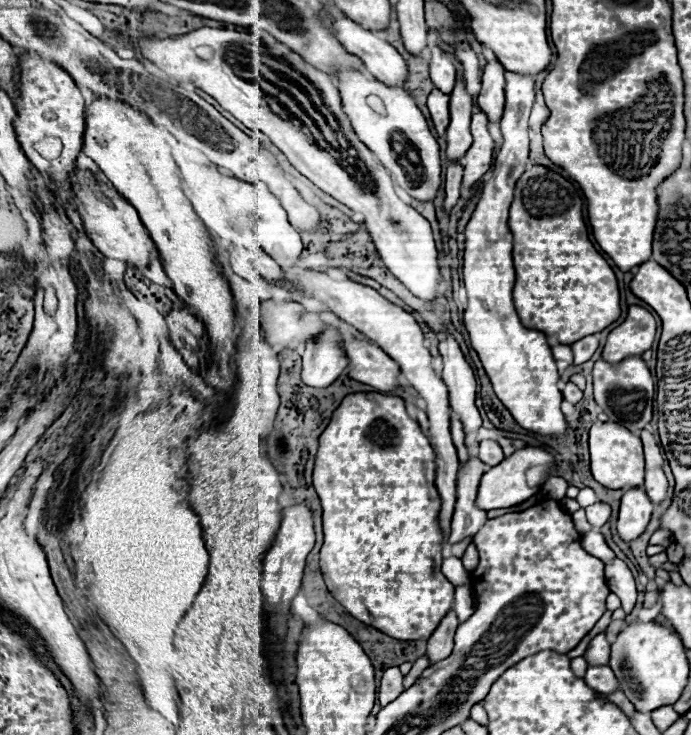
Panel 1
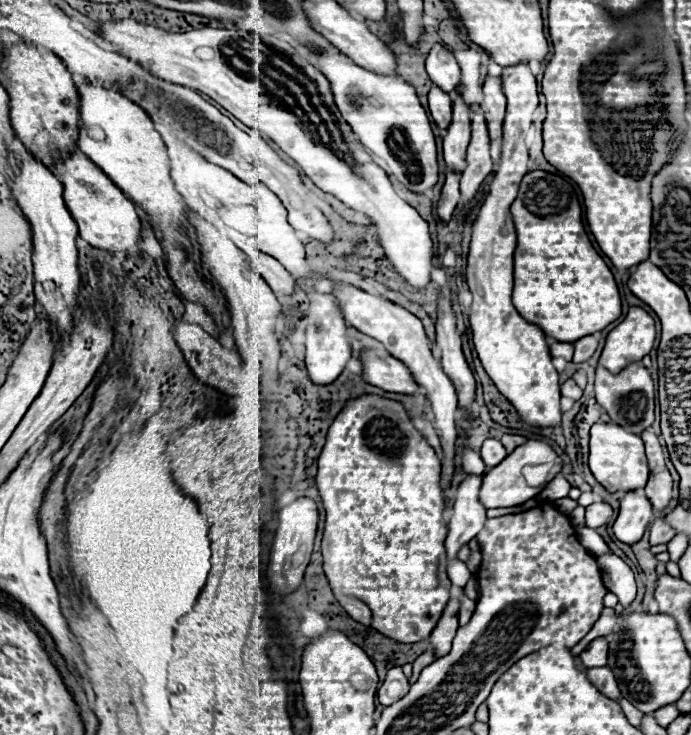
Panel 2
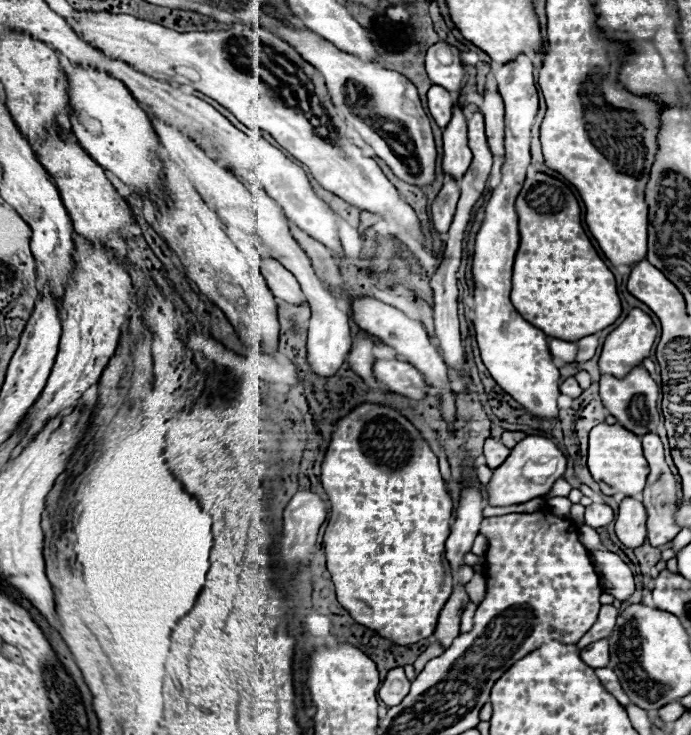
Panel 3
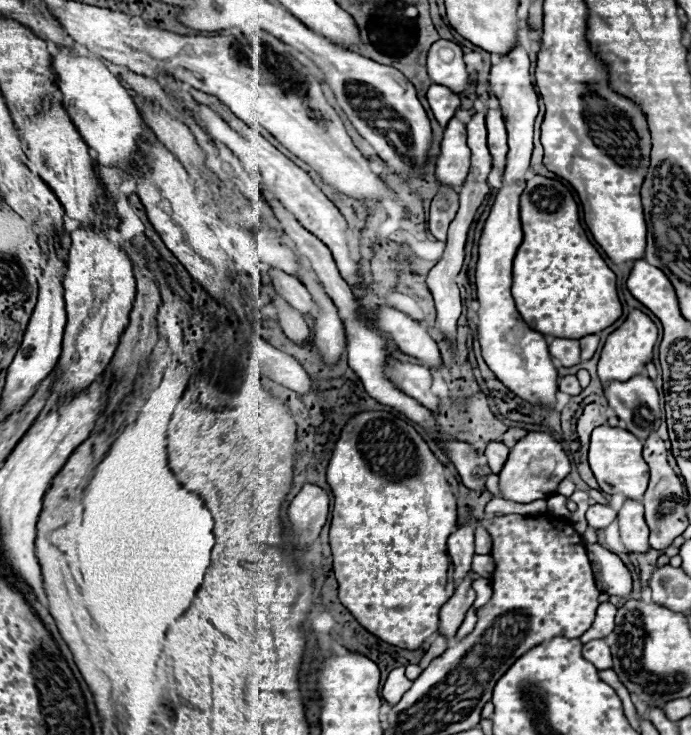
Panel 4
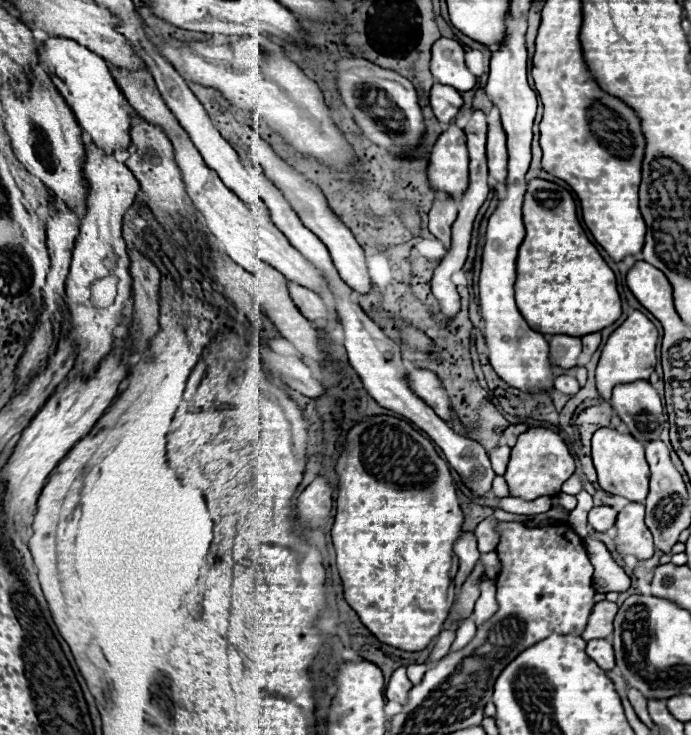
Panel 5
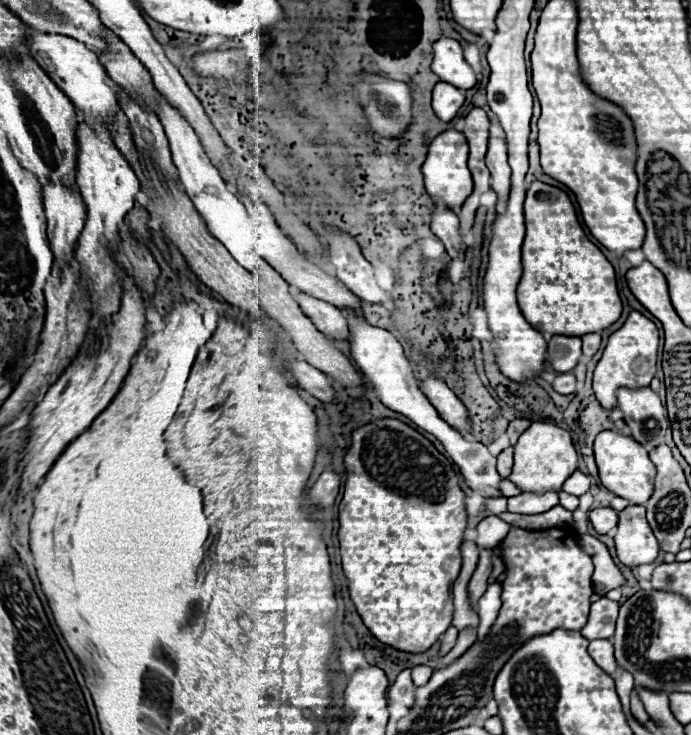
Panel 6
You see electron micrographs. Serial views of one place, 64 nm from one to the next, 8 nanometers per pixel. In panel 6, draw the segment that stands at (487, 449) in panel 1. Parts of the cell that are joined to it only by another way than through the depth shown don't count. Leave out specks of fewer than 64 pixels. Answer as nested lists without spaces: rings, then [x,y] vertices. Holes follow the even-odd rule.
[[[508,446],[508,448],[502,450],[500,456],[498,456],[498,472],[500,472],[502,478],[510,478],[510,468],[512,468],[512,464],[514,464],[514,450],[512,450],[512,446]]]

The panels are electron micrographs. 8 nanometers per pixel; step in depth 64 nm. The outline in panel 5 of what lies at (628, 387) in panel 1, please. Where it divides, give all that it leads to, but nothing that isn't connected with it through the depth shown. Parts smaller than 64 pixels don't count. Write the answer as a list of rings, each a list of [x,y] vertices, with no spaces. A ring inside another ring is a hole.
[[[638,380],[632,384],[614,386],[610,404],[628,426],[630,434],[640,442],[658,440],[664,424],[668,422],[660,396],[650,382]]]

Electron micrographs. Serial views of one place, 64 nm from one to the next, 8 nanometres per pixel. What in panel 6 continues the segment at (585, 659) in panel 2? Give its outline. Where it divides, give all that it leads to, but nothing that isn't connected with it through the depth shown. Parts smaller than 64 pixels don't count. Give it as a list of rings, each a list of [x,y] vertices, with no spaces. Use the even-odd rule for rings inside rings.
[[[592,640],[588,646],[588,652],[606,674],[614,674],[618,664],[614,658],[614,646],[608,640]]]

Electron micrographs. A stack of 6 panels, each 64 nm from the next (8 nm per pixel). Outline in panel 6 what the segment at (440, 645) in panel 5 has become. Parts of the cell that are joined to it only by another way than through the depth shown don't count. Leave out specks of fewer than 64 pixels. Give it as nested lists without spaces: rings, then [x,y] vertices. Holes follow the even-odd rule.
[[[450,626],[450,628],[444,632],[444,636],[442,636],[442,648],[440,648],[440,656],[444,656],[448,650],[452,650],[452,648],[454,648],[456,638],[458,638],[458,630],[456,630],[454,626]]]

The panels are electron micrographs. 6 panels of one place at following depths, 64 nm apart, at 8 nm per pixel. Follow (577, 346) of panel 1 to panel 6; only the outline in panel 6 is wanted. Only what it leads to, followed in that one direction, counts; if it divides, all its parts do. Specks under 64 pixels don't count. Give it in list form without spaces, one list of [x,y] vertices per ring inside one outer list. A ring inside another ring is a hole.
[[[586,334],[582,336],[582,354],[592,358],[600,348],[600,334]]]

